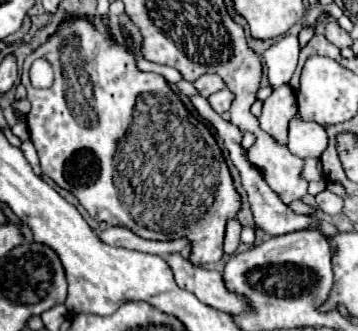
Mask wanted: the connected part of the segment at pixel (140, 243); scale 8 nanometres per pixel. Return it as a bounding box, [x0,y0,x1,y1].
[97,226,189,256]

